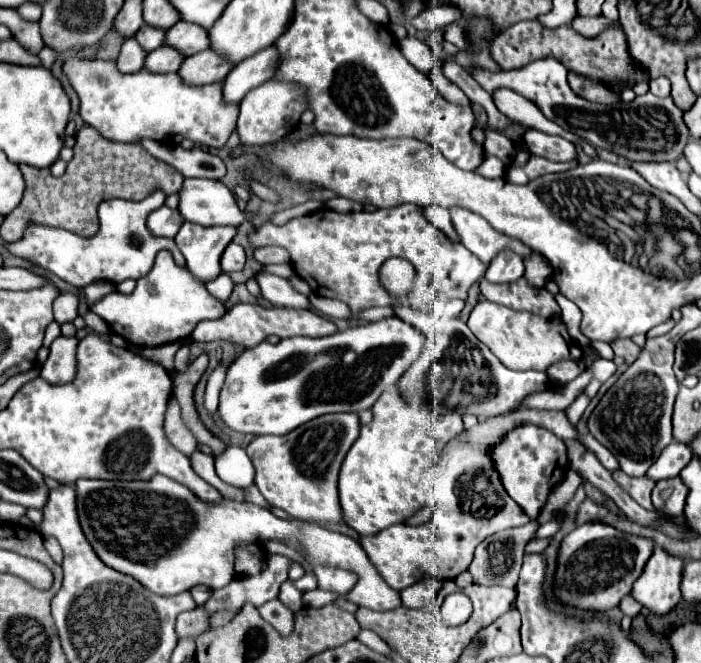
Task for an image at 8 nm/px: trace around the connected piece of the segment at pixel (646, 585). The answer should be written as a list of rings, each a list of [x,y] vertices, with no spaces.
[[[654,548],[630,596],[652,614],[666,614],[680,602],[680,580],[682,560],[672,558],[662,548]]]

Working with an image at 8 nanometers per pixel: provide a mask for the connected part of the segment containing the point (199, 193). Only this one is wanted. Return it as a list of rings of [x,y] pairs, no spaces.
[[[188,178],[180,192],[178,212],[200,226],[238,226],[246,214],[236,206],[234,194],[220,180]]]

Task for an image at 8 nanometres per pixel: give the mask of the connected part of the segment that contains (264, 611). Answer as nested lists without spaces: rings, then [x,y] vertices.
[[[270,600],[264,606],[258,608],[260,616],[272,624],[272,628],[282,634],[282,636],[290,636],[292,632],[292,610],[288,610],[284,604],[280,604],[278,600]]]

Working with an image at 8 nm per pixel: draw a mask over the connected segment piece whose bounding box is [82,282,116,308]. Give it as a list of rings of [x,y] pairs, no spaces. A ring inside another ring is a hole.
[[[94,282],[94,284],[86,286],[82,292],[84,292],[86,304],[88,304],[88,308],[90,308],[92,304],[96,304],[96,300],[102,300],[106,294],[110,294],[110,292],[114,292],[114,290],[116,290],[116,288],[114,288],[110,282]]]

